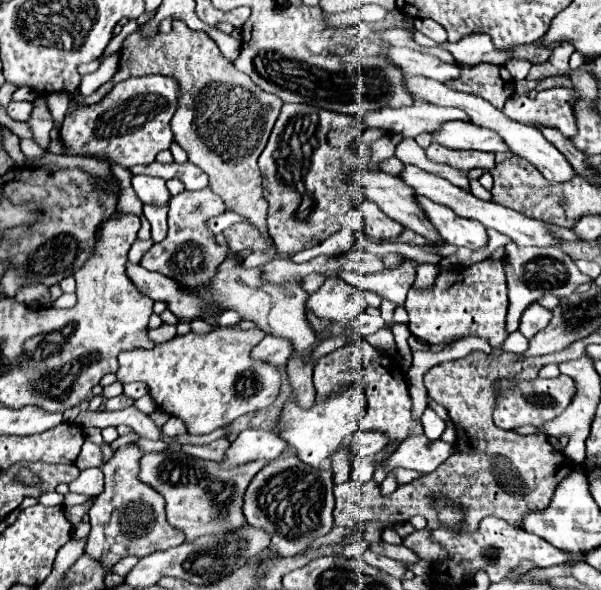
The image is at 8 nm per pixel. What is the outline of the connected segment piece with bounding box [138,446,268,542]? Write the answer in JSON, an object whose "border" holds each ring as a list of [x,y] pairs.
{"border":[[[170,446],[164,452],[150,452],[140,458],[138,480],[158,490],[166,500],[168,522],[174,528],[186,534],[186,540],[192,542],[196,536],[240,528],[246,524],[242,516],[242,498],[250,480],[266,466],[268,462],[256,460],[240,464],[236,468],[222,468],[216,462],[200,460],[184,454],[178,446]]]}

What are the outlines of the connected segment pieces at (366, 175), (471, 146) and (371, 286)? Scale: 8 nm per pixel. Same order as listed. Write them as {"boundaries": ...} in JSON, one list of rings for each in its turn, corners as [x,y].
{"boundaries":[[[[370,170],[354,172],[352,178],[364,186],[364,192],[366,192],[368,200],[376,202],[376,204],[380,206],[380,210],[382,210],[384,214],[388,214],[392,220],[398,220],[398,222],[404,224],[406,228],[410,228],[410,230],[414,230],[416,234],[424,236],[424,238],[426,238],[426,244],[430,244],[430,246],[438,246],[438,244],[442,242],[438,230],[432,226],[432,222],[428,220],[428,216],[422,212],[420,204],[416,202],[416,192],[414,192],[414,188],[410,188],[402,178],[390,176],[390,174],[380,172],[380,170],[378,170],[378,172],[370,172]]],[[[448,122],[440,132],[432,134],[438,144],[446,144],[454,150],[482,150],[482,152],[510,152],[506,142],[492,130],[480,128],[476,124]]],[[[404,260],[398,268],[382,270],[376,274],[340,272],[340,278],[358,290],[370,290],[386,300],[392,300],[396,304],[404,304],[406,294],[416,280],[416,266],[412,260]]]]}

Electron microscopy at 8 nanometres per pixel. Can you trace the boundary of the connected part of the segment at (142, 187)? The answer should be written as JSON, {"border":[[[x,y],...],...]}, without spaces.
{"border":[[[133,175],[132,186],[136,190],[136,196],[142,202],[150,202],[156,206],[168,204],[170,200],[170,192],[166,190],[166,182],[162,178],[154,178],[147,175]]]}

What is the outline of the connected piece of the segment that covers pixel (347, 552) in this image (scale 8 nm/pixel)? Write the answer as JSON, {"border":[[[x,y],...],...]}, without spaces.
{"border":[[[358,540],[358,542],[354,542],[354,544],[350,544],[350,546],[344,548],[344,556],[348,556],[348,558],[358,556],[358,558],[360,558],[360,556],[368,550],[368,546],[370,546],[370,542],[366,542],[366,540]]]}

